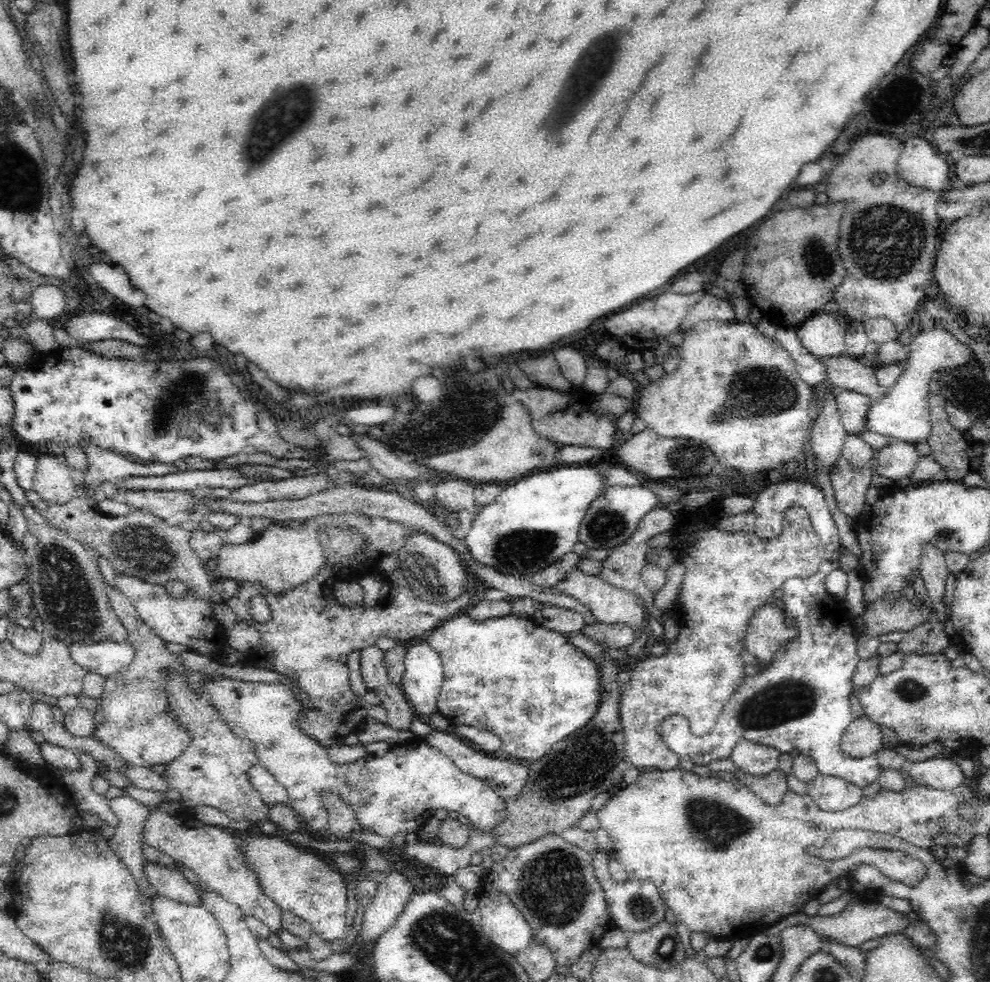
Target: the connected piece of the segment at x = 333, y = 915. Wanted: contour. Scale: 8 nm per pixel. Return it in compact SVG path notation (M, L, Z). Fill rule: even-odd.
M274 834L244 836L242 854L246 866L252 868L258 876L262 892L272 898L282 912L292 912L302 920L310 922L314 932L324 940L332 942L346 938L346 908L348 908L348 882L344 876L320 854L304 852L294 842L276 838Z

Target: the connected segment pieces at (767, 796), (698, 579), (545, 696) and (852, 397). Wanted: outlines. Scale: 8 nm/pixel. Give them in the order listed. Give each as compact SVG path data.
M738 770L734 776L738 778L740 784L748 786L754 794L758 794L760 800L764 800L770 806L780 804L784 794L788 792L788 776L782 770L774 770L774 772L766 774L766 776L758 776L758 778Z
M790 508L784 514L782 520L782 534L776 540L760 540L756 534L730 534L724 530L716 528L704 528L696 534L690 536L686 542L676 542L674 544L674 554L676 562L684 564L686 574L682 580L680 596L676 604L682 606L682 612L678 612L678 622L680 622L680 632L674 642L668 642L668 652L664 656L640 656L640 662L634 664L632 676L626 682L626 690L620 696L620 720L624 726L624 756L630 768L638 770L678 770L680 758L666 746L662 740L662 734L658 732L658 726L668 720L670 716L684 714L690 720L690 730L696 736L706 736L712 732L716 718L720 716L720 710L728 704L732 694L740 690L746 672L744 668L748 666L742 660L744 642L748 636L748 626L750 618L760 606L766 606L768 602L776 602L774 592L784 586L788 578L800 576L808 578L814 576L822 560L826 556L824 544L818 538L812 520L804 508Z
M460 612L458 616L446 620L444 624L440 624L428 638L426 642L430 644L430 648L440 656L442 664L444 664L444 682L442 682L442 692L438 696L438 712L448 718L448 722L452 722L454 726L474 726L480 730L488 730L496 736L502 738L502 750L500 756L516 760L516 758L524 758L530 762L540 760L544 754L548 754L560 740L568 738L572 732L582 730L596 714L596 710L600 708L600 666L596 664L596 660L588 658L584 652L576 650L576 646L572 646L568 642L566 634L558 634L554 630L546 630L542 624L536 624L534 620L526 620L526 618L518 618L514 614L502 616L502 618L494 618L494 620L484 620L484 622L474 622L466 612Z
M838 390L836 394L838 412L842 416L842 424L846 426L846 432L870 432L866 428L866 416L872 406L872 400L868 396L862 396L852 390Z

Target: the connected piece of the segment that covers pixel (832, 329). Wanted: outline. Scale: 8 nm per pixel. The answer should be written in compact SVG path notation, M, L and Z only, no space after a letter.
M816 314L808 322L796 326L796 334L802 346L818 358L836 358L844 350L844 330L832 314Z

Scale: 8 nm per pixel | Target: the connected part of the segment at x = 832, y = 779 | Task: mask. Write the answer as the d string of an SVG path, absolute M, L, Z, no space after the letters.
M816 776L808 782L808 796L826 812L842 812L862 802L862 788L836 776Z

